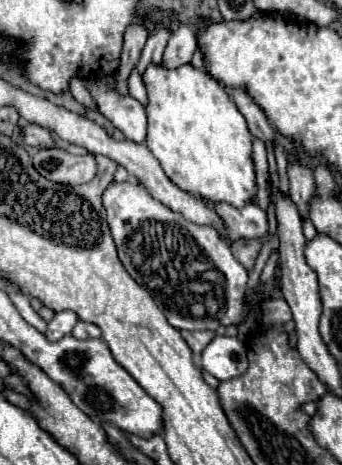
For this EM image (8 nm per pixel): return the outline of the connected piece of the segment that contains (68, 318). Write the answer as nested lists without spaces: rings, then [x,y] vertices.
[[[70,310],[58,312],[58,314],[52,318],[52,322],[48,324],[46,338],[48,338],[50,342],[56,342],[56,340],[68,336],[68,334],[72,332],[72,328],[74,328],[76,322],[78,322],[78,316],[76,316],[74,312],[70,312]]]

